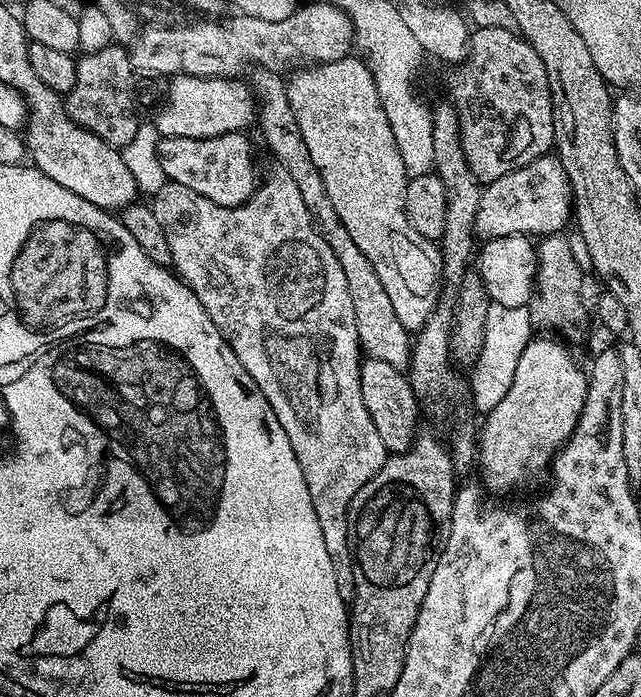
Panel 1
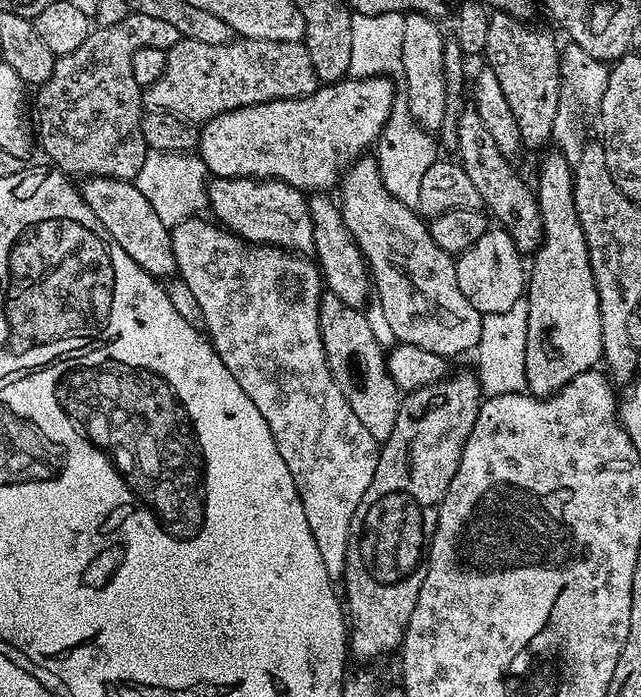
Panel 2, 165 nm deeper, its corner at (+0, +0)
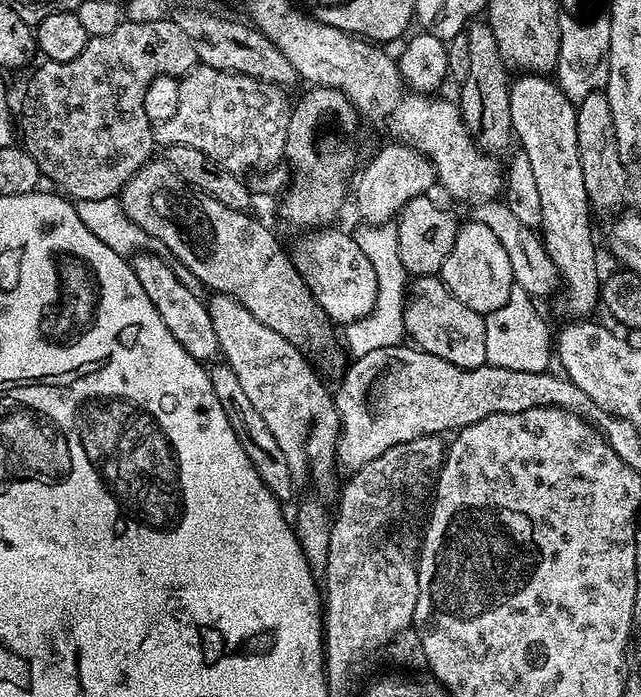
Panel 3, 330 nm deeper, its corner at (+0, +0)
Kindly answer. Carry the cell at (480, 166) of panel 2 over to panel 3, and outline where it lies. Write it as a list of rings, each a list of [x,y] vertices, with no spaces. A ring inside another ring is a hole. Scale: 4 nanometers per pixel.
[[[483,19],[473,20],[463,35],[468,43],[468,52],[470,53],[470,67],[466,78],[459,85],[458,103],[464,125],[473,144],[481,152],[501,154],[500,152],[505,151],[504,153],[507,153],[513,147],[511,144],[514,144],[512,119],[510,118],[510,94],[508,93],[510,69],[504,63],[502,54],[498,50],[498,42],[494,39],[494,30],[490,30],[490,26]]]

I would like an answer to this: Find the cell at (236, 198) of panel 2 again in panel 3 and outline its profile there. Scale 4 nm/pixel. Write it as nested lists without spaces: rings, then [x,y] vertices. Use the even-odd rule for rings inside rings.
[[[329,226],[311,234],[304,234],[296,244],[294,263],[308,289],[314,294],[318,306],[336,326],[347,326],[356,320],[366,319],[374,310],[378,297],[377,275],[351,231],[339,232],[339,227]]]

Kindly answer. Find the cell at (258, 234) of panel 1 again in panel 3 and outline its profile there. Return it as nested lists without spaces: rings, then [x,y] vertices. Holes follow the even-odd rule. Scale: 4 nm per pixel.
[[[212,294],[206,303],[214,334],[218,334],[223,359],[238,374],[238,383],[257,408],[258,414],[270,426],[270,434],[278,438],[282,454],[290,466],[293,477],[308,472],[312,484],[320,492],[335,493],[336,445],[340,442],[340,416],[336,413],[333,393],[316,377],[313,361],[301,349],[294,347],[282,334],[264,326],[232,296]]]

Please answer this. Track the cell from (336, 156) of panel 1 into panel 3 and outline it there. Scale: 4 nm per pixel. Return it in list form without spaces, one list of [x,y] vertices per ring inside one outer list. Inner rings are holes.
[[[439,275],[417,276],[411,281],[410,287],[407,289],[407,300],[404,303],[404,330],[407,339],[415,347],[420,348],[423,352],[434,354],[438,358],[446,358],[446,362],[459,368],[481,368],[482,365],[488,363],[484,316],[470,310],[462,302],[458,302],[458,298],[454,298],[454,294],[450,294],[450,290]]]

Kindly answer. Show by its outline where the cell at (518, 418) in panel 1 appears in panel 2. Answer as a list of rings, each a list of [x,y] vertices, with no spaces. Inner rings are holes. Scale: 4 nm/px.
[[[552,150],[552,153],[540,164],[540,185],[537,183],[534,188],[536,201],[540,203],[540,213],[542,214],[542,224],[544,226],[544,243],[540,245],[534,254],[536,261],[530,264],[530,275],[526,280],[526,299],[528,301],[528,317],[526,318],[526,382],[528,383],[527,391],[531,395],[541,398],[555,396],[571,380],[578,378],[578,374],[597,367],[601,363],[604,354],[602,350],[602,318],[598,310],[598,286],[594,286],[594,270],[590,268],[590,254],[588,253],[588,246],[586,244],[586,234],[582,230],[580,215],[574,204],[573,175],[573,165],[569,164],[563,153],[559,150]]]

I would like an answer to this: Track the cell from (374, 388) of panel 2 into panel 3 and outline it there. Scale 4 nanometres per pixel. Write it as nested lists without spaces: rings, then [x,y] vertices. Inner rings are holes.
[[[164,158],[153,159],[140,168],[134,178],[126,182],[118,199],[128,219],[134,221],[149,237],[157,236],[164,243],[163,251],[180,268],[190,269],[194,278],[198,278],[205,289],[212,288],[208,290],[222,296],[232,296],[242,302],[242,306],[246,306],[246,310],[250,310],[250,314],[254,314],[258,322],[270,326],[270,330],[274,330],[276,334],[282,334],[282,338],[286,338],[294,347],[313,357],[320,356],[330,375],[336,376],[335,378],[343,377],[346,356],[341,345],[336,345],[337,329],[322,310],[322,306],[318,306],[314,294],[308,289],[308,283],[296,269],[293,257],[284,253],[279,238],[262,221],[255,220],[248,212],[230,210],[230,206],[222,206],[222,202],[210,198],[205,192],[191,188]]]

